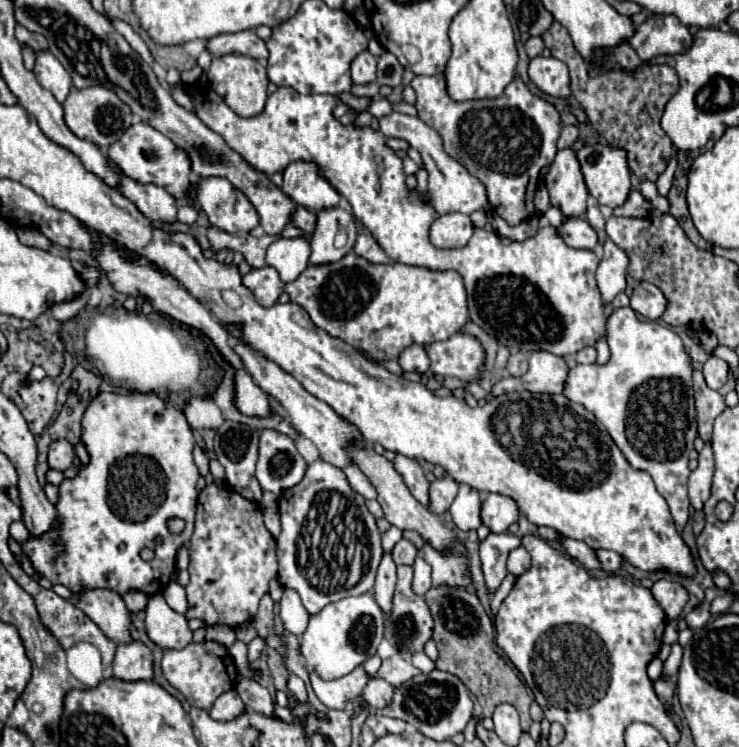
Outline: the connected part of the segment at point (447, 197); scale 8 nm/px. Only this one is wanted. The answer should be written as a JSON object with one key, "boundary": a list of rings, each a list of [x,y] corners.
{"boundary":[[[391,112],[389,116],[383,116],[379,120],[379,126],[387,138],[401,138],[401,140],[409,142],[409,146],[419,150],[419,154],[425,162],[425,170],[429,174],[429,200],[433,202],[433,208],[437,210],[437,214],[441,214],[441,216],[451,214],[451,212],[471,214],[475,210],[487,210],[489,208],[483,184],[475,176],[471,176],[457,160],[453,160],[451,156],[445,154],[439,134],[435,130],[431,130],[425,122],[421,122],[419,118],[407,116],[407,114]]]}

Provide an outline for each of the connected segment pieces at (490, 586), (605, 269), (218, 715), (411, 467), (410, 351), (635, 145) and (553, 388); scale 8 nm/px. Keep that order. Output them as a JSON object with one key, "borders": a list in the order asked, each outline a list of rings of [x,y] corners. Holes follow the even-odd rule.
{"borders":[[[[489,534],[487,540],[481,542],[479,554],[483,562],[485,586],[489,592],[495,592],[501,586],[503,578],[507,576],[507,554],[517,546],[521,546],[521,538],[515,534]]],[[[607,238],[603,244],[603,260],[597,268],[597,284],[605,304],[609,304],[619,292],[625,292],[627,266],[629,266],[627,254]]],[[[229,690],[229,692],[221,694],[215,700],[215,704],[213,704],[209,714],[215,720],[231,720],[231,718],[237,718],[239,714],[243,714],[243,710],[245,710],[245,704],[243,704],[239,692],[237,690]]],[[[397,454],[397,458],[395,458],[393,464],[395,464],[397,472],[403,476],[403,480],[405,480],[405,484],[409,486],[411,494],[415,496],[415,500],[417,500],[421,506],[429,508],[429,482],[427,482],[427,478],[425,478],[419,462]]],[[[409,346],[401,352],[399,364],[405,372],[419,372],[425,374],[431,366],[431,360],[427,358],[427,352],[421,346]]],[[[553,22],[551,28],[541,38],[543,38],[545,46],[551,50],[551,54],[557,60],[567,64],[569,74],[571,74],[573,98],[585,110],[591,126],[607,140],[609,146],[621,148],[627,152],[629,170],[637,176],[639,182],[643,182],[643,180],[655,182],[657,176],[663,174],[663,170],[667,168],[667,162],[669,162],[671,150],[673,150],[673,144],[667,138],[667,134],[661,130],[659,120],[661,120],[667,100],[679,88],[675,70],[669,68],[667,64],[661,64],[661,66],[653,66],[653,68],[641,66],[635,74],[629,74],[625,70],[609,70],[609,72],[603,72],[603,74],[591,78],[587,74],[587,64],[577,54],[575,46],[571,42],[569,32],[559,22]],[[641,112],[647,112],[645,120],[639,118]]],[[[533,352],[529,358],[529,370],[527,374],[519,378],[503,378],[499,380],[491,394],[509,394],[509,392],[539,392],[539,394],[561,394],[565,390],[565,380],[567,380],[569,368],[563,358],[557,358],[549,352]]]]}

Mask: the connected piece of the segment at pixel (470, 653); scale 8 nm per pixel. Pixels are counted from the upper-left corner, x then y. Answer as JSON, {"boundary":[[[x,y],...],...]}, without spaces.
{"boundary":[[[433,588],[425,594],[425,600],[431,608],[435,628],[433,628],[433,640],[439,650],[437,668],[445,670],[449,674],[455,674],[479,700],[483,708],[483,716],[491,718],[493,710],[501,702],[509,702],[517,708],[521,716],[523,730],[529,730],[531,716],[529,716],[529,704],[531,694],[519,674],[513,674],[513,668],[499,658],[495,652],[493,642],[493,624],[487,612],[483,610],[479,598],[473,592],[467,590],[453,590],[453,588]]]}

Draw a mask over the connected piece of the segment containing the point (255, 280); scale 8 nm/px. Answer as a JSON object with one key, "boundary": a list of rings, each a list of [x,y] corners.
{"boundary":[[[265,266],[265,268],[251,268],[243,276],[243,286],[249,288],[257,302],[261,306],[273,306],[283,292],[283,282],[279,280],[279,274],[275,268]]]}

